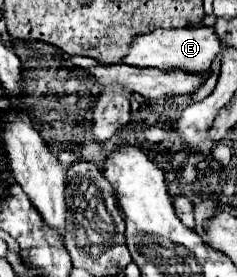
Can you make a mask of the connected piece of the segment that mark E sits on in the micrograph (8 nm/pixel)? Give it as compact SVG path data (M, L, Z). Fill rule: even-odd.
M211 26L201 28L177 28L177 30L153 30L145 36L137 36L131 52L123 60L129 66L139 68L159 68L159 70L189 70L189 72L203 72L209 70L219 48L219 38Z

